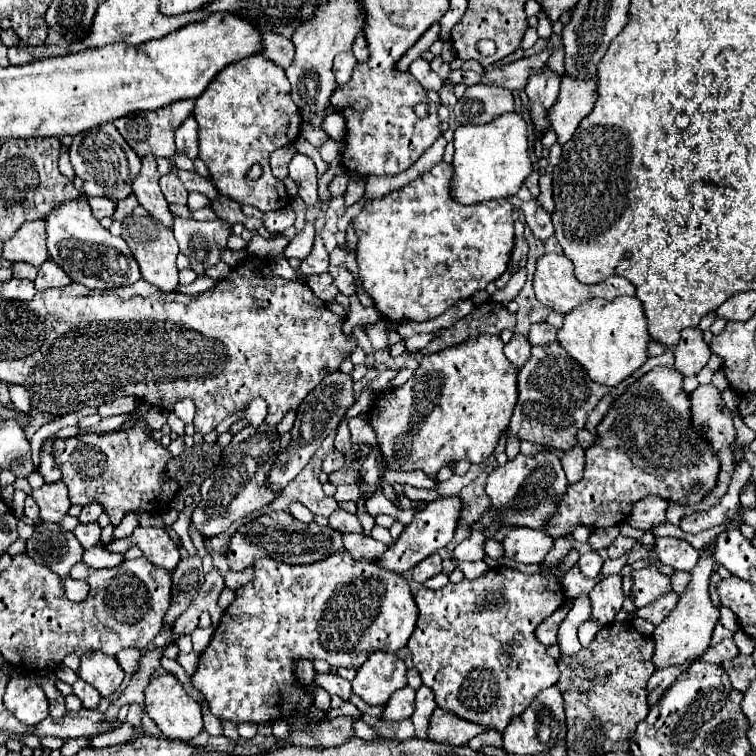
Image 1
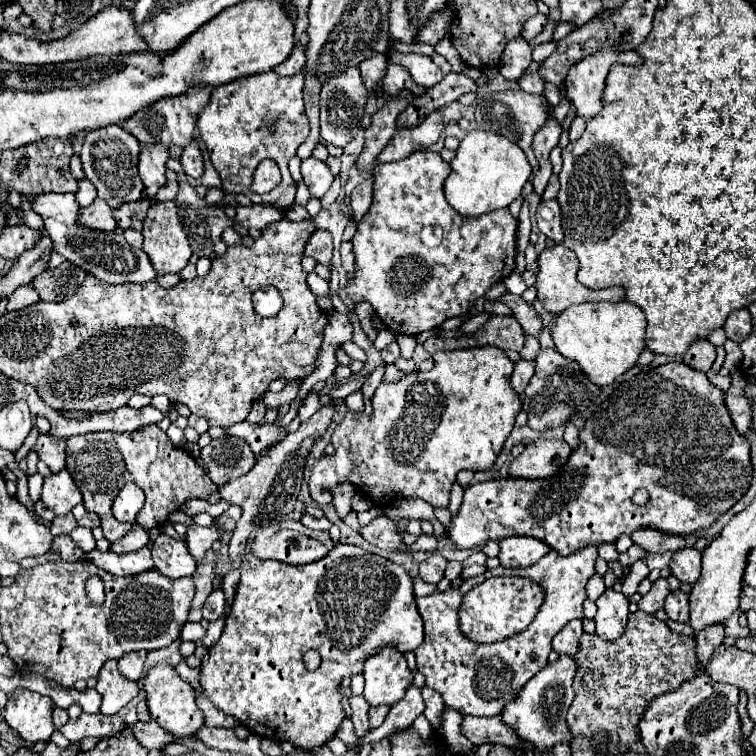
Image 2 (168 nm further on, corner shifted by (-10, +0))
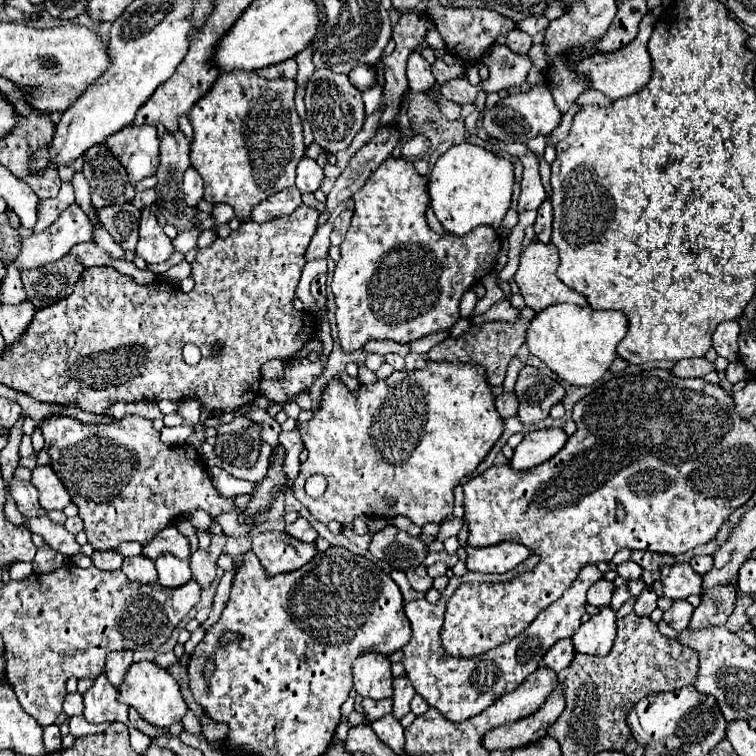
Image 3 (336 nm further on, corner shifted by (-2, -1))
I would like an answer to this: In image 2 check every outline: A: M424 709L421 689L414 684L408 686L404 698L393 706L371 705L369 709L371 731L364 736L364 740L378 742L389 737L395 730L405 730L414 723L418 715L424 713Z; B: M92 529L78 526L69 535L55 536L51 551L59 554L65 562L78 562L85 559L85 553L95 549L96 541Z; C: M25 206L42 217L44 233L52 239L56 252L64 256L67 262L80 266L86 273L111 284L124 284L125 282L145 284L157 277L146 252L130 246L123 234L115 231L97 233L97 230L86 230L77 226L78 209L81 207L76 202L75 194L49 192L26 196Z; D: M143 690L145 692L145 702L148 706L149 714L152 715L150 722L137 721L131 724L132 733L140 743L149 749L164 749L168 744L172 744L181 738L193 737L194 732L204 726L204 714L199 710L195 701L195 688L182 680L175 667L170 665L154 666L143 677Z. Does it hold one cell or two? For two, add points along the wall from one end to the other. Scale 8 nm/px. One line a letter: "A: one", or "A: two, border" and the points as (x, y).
A: two, border (391, 706), (383, 722), (371, 729)
B: two, border (69, 534), (71, 540), (85, 552)
C: one
D: two, border (152, 720), (168, 729), (178, 739)

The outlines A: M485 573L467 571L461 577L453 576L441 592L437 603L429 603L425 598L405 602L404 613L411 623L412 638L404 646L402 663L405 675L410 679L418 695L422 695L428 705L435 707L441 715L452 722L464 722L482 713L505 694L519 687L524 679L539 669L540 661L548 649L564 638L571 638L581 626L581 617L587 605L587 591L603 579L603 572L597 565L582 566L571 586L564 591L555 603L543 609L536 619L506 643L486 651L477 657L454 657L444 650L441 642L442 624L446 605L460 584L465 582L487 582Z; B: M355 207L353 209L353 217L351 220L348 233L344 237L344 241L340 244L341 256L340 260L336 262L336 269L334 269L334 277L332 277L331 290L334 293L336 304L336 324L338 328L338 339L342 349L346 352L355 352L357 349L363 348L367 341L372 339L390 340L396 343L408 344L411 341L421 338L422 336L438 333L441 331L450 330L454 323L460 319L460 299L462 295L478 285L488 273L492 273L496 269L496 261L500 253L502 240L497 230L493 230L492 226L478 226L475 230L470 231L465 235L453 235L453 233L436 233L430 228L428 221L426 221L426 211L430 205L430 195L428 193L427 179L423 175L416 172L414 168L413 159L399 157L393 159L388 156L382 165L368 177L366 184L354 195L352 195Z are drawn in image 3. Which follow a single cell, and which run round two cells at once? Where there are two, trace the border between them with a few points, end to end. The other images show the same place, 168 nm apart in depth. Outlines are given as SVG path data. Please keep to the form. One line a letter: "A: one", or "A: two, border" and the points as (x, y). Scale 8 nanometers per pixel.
A: one
B: one

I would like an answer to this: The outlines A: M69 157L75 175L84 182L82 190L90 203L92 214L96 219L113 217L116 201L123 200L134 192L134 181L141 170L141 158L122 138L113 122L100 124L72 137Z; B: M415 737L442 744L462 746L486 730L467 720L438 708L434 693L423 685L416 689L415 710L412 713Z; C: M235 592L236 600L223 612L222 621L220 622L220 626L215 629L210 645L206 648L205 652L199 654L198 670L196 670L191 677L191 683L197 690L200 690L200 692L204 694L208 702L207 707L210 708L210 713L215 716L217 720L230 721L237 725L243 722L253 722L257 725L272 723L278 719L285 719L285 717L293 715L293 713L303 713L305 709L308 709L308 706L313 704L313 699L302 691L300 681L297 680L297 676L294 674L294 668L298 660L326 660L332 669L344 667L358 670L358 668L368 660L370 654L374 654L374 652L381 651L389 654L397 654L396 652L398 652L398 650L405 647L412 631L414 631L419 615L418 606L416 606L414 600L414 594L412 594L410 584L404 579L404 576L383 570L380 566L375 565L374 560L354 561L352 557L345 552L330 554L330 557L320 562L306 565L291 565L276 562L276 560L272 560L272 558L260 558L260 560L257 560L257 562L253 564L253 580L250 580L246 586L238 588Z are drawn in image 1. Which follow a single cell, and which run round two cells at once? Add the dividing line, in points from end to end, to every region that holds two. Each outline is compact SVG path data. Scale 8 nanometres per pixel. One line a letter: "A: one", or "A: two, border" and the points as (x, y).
A: two, border (87, 197), (104, 196), (115, 201)
B: two, border (436, 706), (426, 725), (427, 738)
C: one

